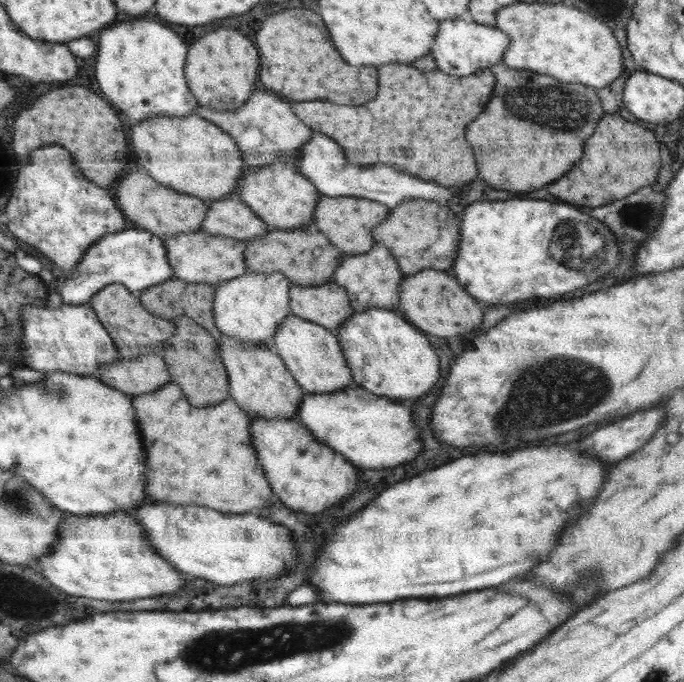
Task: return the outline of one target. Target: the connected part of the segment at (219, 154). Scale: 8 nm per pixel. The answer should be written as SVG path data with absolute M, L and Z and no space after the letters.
M194 113L190 116L161 114L132 124L130 142L139 165L146 169L150 178L204 202L218 201L234 194L238 187L236 183L246 169L235 140L213 122Z

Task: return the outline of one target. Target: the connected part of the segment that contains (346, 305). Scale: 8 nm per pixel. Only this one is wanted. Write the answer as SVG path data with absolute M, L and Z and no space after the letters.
M333 280L320 286L291 283L288 310L291 315L315 322L331 332L336 332L354 314L346 289Z

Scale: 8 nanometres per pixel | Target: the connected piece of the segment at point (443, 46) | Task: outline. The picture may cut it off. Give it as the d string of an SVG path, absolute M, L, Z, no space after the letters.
M457 18L439 21L439 30L432 42L432 56L438 62L438 70L450 76L470 76L482 69L490 68L503 60L504 51L511 38L498 27L486 26L478 22L466 22Z

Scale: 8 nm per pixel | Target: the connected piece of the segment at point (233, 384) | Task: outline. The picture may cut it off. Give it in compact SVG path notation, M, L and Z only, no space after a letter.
M227 334L217 345L229 376L229 396L249 417L296 419L304 392L271 345L236 340Z

